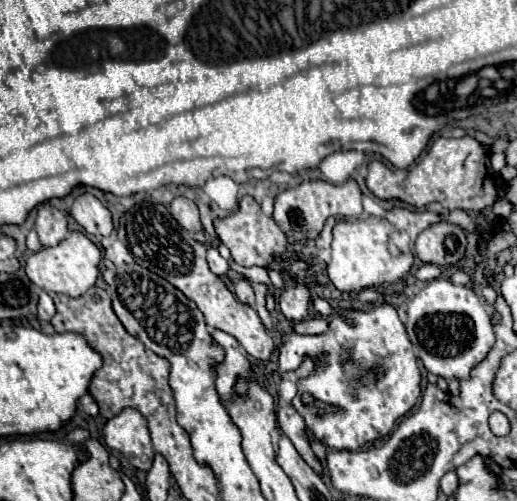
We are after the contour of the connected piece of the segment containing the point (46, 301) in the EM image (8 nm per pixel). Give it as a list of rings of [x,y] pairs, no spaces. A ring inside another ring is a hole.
[[[42,292],[40,302],[38,302],[38,318],[40,320],[52,320],[54,314],[56,314],[56,308],[54,308],[54,302],[52,302],[50,294]]]

